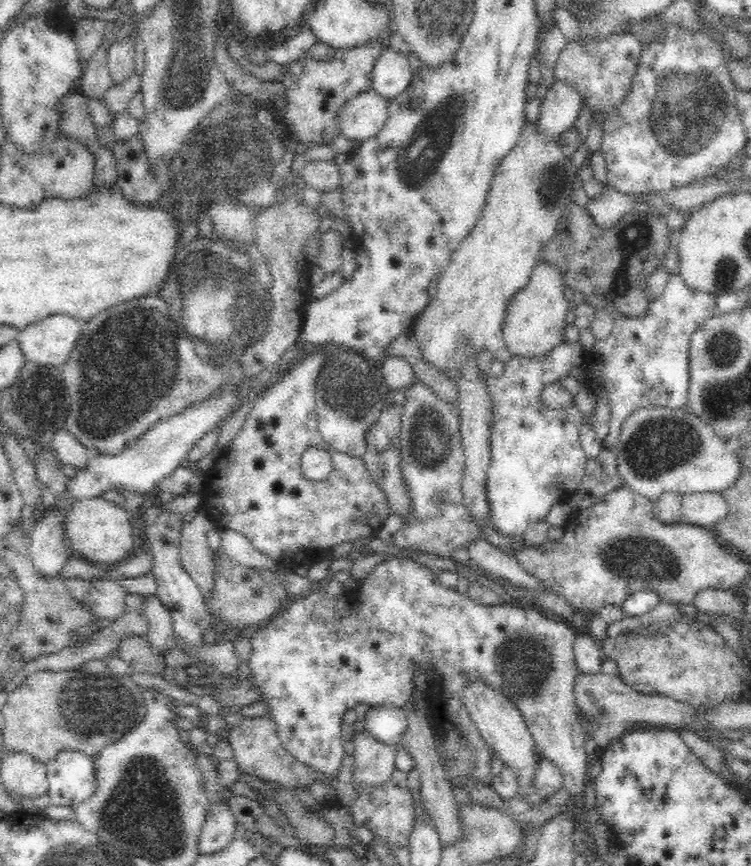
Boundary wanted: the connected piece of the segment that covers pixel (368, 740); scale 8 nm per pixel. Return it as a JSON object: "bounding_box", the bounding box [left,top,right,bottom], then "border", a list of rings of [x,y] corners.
{"bounding_box":[354,726,396,784],"border":[[[358,726],[358,734],[354,736],[354,780],[356,782],[364,782],[364,784],[382,784],[386,782],[392,772],[396,770],[396,764],[394,764],[394,746],[378,740],[368,728],[362,728]]]}

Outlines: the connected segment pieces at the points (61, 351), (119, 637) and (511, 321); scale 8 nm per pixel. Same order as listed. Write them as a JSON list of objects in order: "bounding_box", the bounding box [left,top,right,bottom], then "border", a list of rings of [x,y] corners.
[{"bounding_box":[14,314,86,368],"border":[[[54,314],[38,320],[36,324],[18,328],[14,342],[24,364],[58,368],[68,358],[84,326],[86,322],[82,320],[70,318],[66,314]]]},{"bounding_box":[4,596,150,694],"border":[[[126,596],[126,616],[116,618],[116,620],[114,620],[114,626],[110,626],[110,630],[104,628],[104,630],[100,632],[100,636],[96,636],[96,638],[94,638],[90,644],[86,644],[86,646],[80,646],[80,648],[62,648],[60,652],[44,654],[44,656],[40,656],[38,660],[28,662],[28,666],[24,666],[24,668],[16,674],[16,678],[12,678],[10,682],[6,682],[4,692],[6,692],[6,694],[14,692],[18,686],[22,686],[22,682],[26,682],[26,678],[28,678],[30,674],[36,674],[36,672],[54,672],[54,674],[58,674],[58,672],[76,670],[78,666],[82,666],[82,664],[86,664],[86,662],[90,662],[90,660],[102,660],[102,662],[104,662],[112,652],[118,650],[118,646],[120,646],[122,640],[130,638],[130,636],[148,636],[150,624],[148,624],[146,616],[138,616],[138,612],[142,610],[142,604],[144,604],[142,596]]]},{"bounding_box":[500,262,568,356],"border":[[[536,262],[536,266],[530,270],[528,282],[508,298],[504,306],[504,322],[500,328],[504,346],[514,356],[520,354],[544,354],[552,350],[558,342],[566,340],[566,328],[568,328],[568,300],[564,298],[564,282],[560,270],[550,262]]]}]

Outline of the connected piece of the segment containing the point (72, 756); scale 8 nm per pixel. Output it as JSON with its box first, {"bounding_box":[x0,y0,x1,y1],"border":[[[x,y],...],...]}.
{"bounding_box":[46,750,94,806],"border":[[[64,750],[46,764],[46,796],[52,806],[72,806],[92,796],[94,760],[90,758],[76,750]]]}

